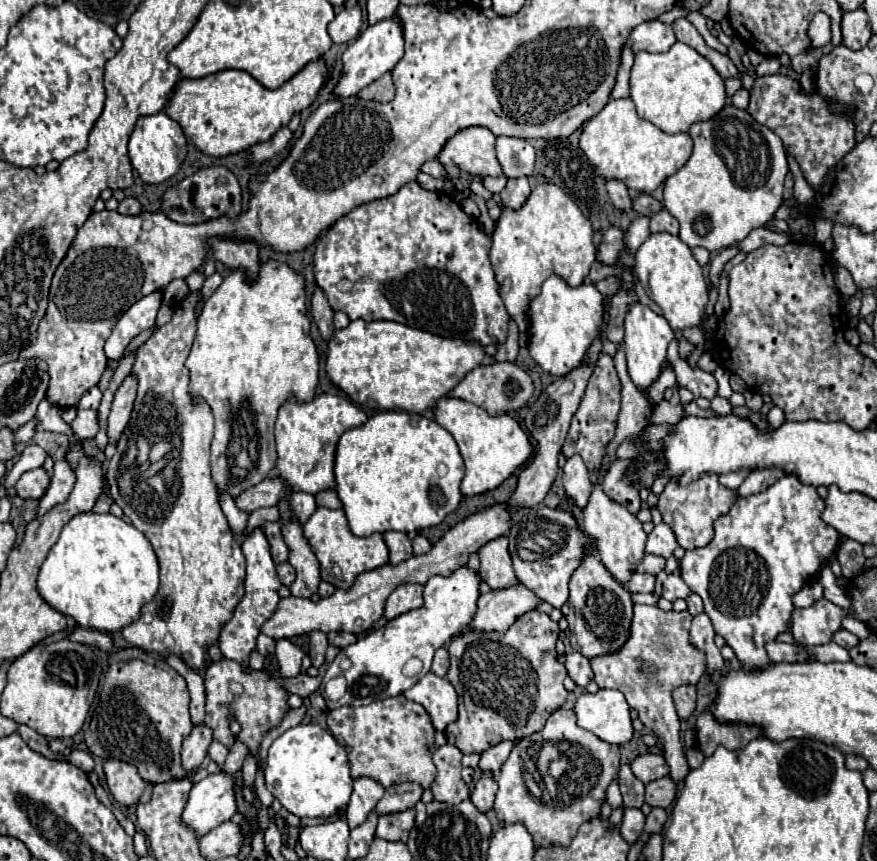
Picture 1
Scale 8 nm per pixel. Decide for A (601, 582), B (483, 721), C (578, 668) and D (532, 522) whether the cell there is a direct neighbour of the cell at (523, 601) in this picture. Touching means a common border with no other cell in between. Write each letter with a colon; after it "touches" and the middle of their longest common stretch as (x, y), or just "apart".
A: apart
B: touches (501, 631)
C: apart
D: touches (531, 591)

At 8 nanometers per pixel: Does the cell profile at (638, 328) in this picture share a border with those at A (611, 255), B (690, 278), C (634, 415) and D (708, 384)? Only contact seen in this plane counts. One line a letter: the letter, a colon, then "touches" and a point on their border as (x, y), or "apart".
A: apart
B: touches (667, 322)
C: touches (628, 373)
D: touches (666, 350)

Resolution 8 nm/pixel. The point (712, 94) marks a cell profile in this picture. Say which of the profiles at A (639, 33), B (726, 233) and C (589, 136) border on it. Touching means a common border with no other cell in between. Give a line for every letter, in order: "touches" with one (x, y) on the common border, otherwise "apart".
A: touches (655, 52)
B: touches (707, 119)
C: touches (651, 121)

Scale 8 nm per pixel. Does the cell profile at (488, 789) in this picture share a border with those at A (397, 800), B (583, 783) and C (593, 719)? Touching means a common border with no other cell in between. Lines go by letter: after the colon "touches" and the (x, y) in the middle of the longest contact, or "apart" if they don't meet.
A: apart
B: touches (496, 792)
C: apart

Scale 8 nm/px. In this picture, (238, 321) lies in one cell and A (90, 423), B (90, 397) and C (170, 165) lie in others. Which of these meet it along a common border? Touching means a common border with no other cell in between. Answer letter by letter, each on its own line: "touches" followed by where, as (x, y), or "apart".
A: apart
B: apart
C: apart

